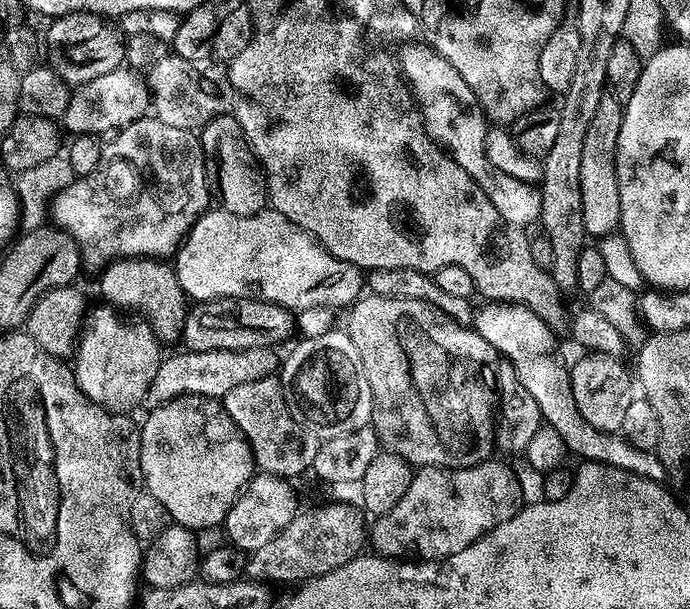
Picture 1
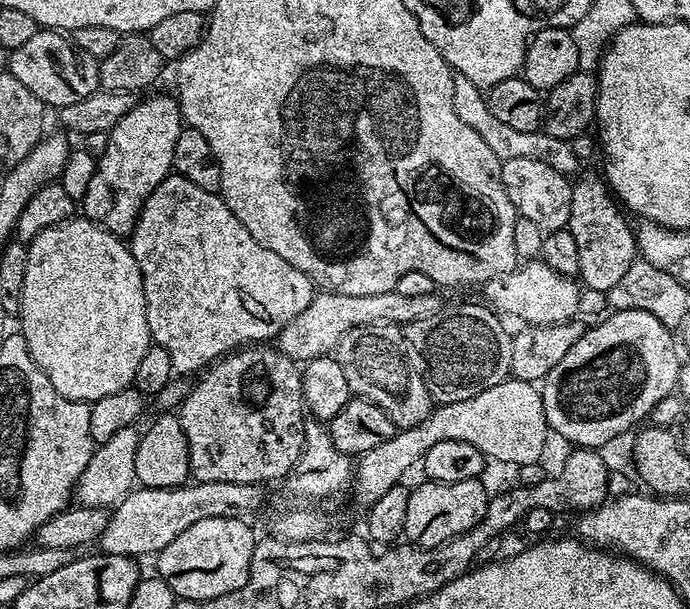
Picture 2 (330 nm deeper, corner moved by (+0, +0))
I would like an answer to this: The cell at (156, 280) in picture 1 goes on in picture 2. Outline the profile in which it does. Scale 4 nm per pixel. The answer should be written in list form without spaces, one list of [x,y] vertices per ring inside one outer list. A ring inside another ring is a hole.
[[[175,95],[152,96],[138,102],[108,132],[106,150],[96,161],[96,173],[82,201],[83,219],[101,224],[121,238],[131,237],[146,198],[173,171],[174,150],[181,131],[182,117]]]

